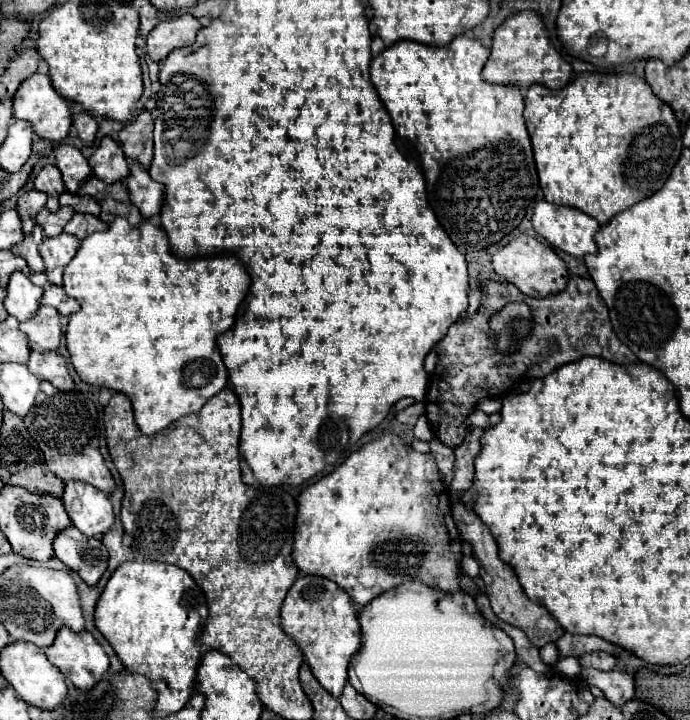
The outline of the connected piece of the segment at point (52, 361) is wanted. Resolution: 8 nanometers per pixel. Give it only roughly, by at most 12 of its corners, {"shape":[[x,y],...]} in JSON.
{"shape":[[31,351],[27,369],[57,389],[73,389],[57,351]]}

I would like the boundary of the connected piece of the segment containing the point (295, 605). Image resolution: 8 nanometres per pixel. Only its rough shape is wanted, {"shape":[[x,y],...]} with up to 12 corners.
{"shape":[[299,577],[281,627],[337,699],[361,645],[337,583]]}

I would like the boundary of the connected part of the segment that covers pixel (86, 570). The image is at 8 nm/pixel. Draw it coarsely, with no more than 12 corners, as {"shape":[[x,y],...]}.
{"shape":[[69,525],[53,539],[53,555],[95,585],[107,549]]}

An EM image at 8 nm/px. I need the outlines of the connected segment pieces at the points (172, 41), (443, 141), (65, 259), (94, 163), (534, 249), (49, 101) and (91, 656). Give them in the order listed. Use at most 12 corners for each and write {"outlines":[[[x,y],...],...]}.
{"outlines":[[[191,15],[163,21],[147,37],[147,55],[163,61],[193,45],[201,23]],[[399,41],[371,61],[429,207],[463,251],[539,191],[521,89],[489,51]],[[45,237],[39,253],[49,283],[63,283],[63,269],[75,257],[79,239]],[[111,137],[101,139],[89,157],[105,183],[129,175],[125,155]],[[519,235],[493,269],[525,295],[561,293],[569,281],[555,249]],[[41,73],[17,89],[13,117],[45,141],[71,127],[67,101]],[[61,627],[45,655],[77,689],[109,669],[85,629]]]}

